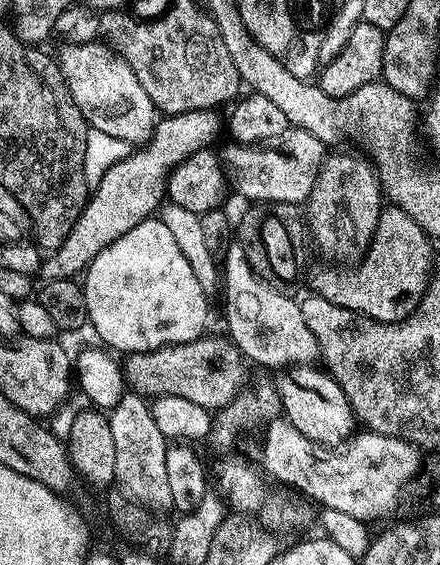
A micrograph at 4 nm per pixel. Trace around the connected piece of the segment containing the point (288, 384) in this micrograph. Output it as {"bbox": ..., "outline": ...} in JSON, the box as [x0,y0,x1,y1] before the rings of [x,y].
{"bbox":[277,365,359,449],"outline":[[[301,365],[292,373],[278,374],[281,376],[277,379],[277,393],[285,409],[284,418],[290,425],[303,437],[313,439],[325,448],[337,449],[354,438],[359,420],[353,413],[351,401],[347,401],[347,393],[343,393],[332,374],[328,370],[316,371],[315,368],[313,365]]]}

